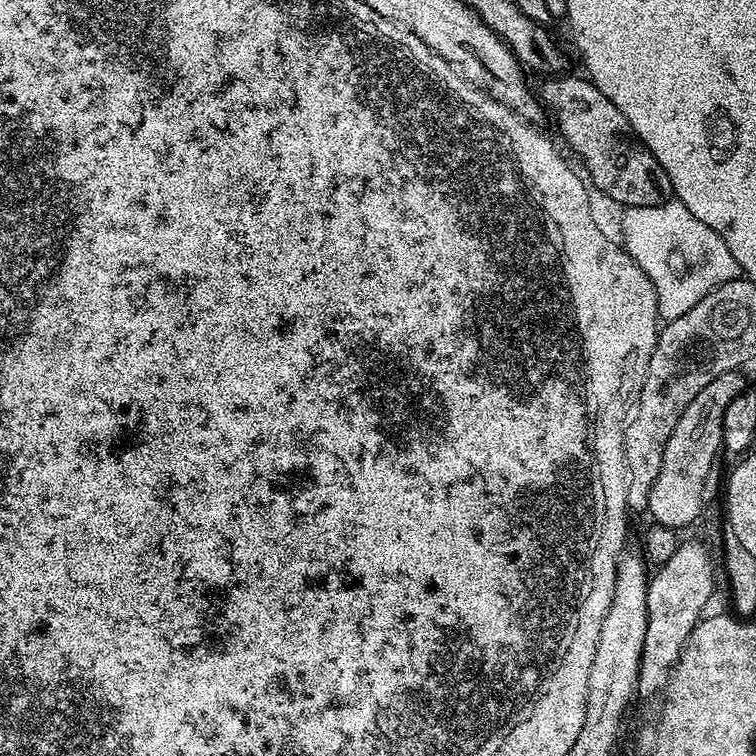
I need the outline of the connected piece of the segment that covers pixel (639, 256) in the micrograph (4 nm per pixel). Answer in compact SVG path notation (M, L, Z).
M672 198L658 206L624 208L622 214L622 247L650 278L656 291L656 314L661 321L682 318L682 314L698 306L706 294L741 275L726 242L722 242L706 222L698 222L679 200Z

